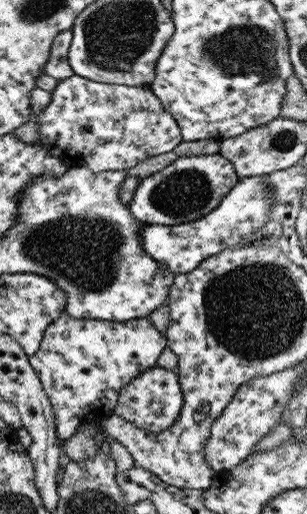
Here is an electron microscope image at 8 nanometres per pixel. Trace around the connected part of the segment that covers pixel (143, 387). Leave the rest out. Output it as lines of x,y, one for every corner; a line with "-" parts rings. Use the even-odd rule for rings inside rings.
155,366
153,369
137,374
137,377
121,388
113,412
123,420
133,422
137,428
143,428
145,432
159,434
177,422
181,408
183,408
183,391
177,374
175,371

